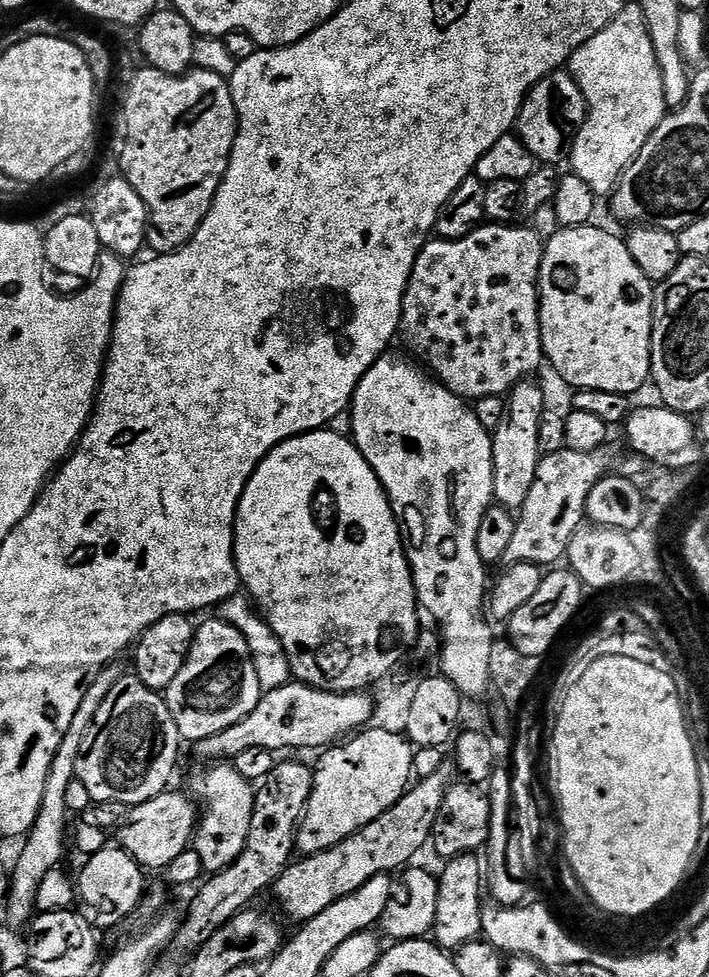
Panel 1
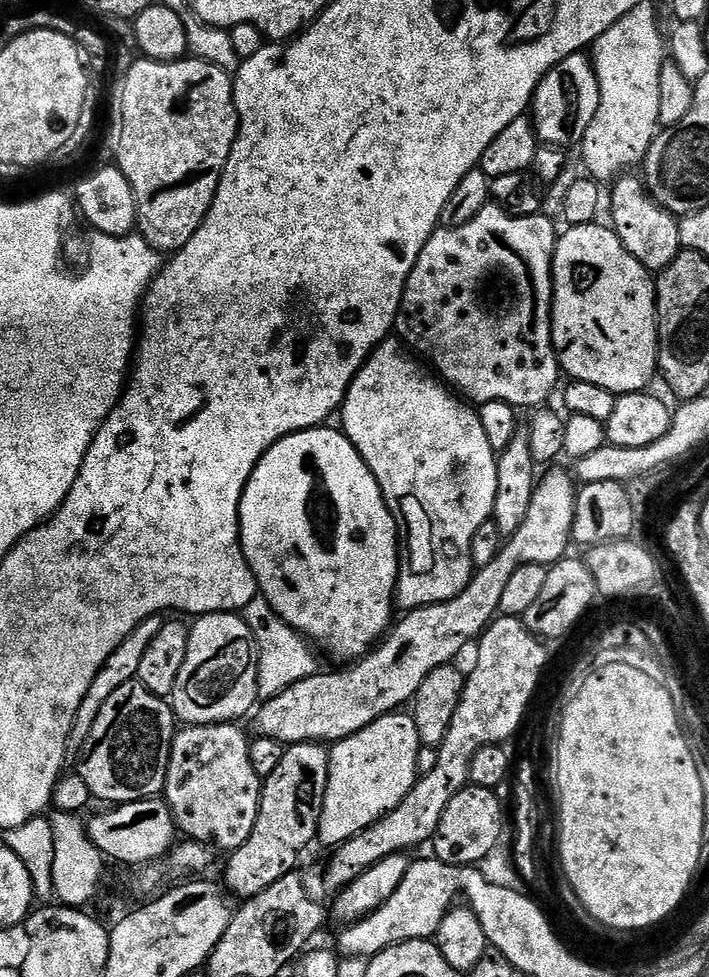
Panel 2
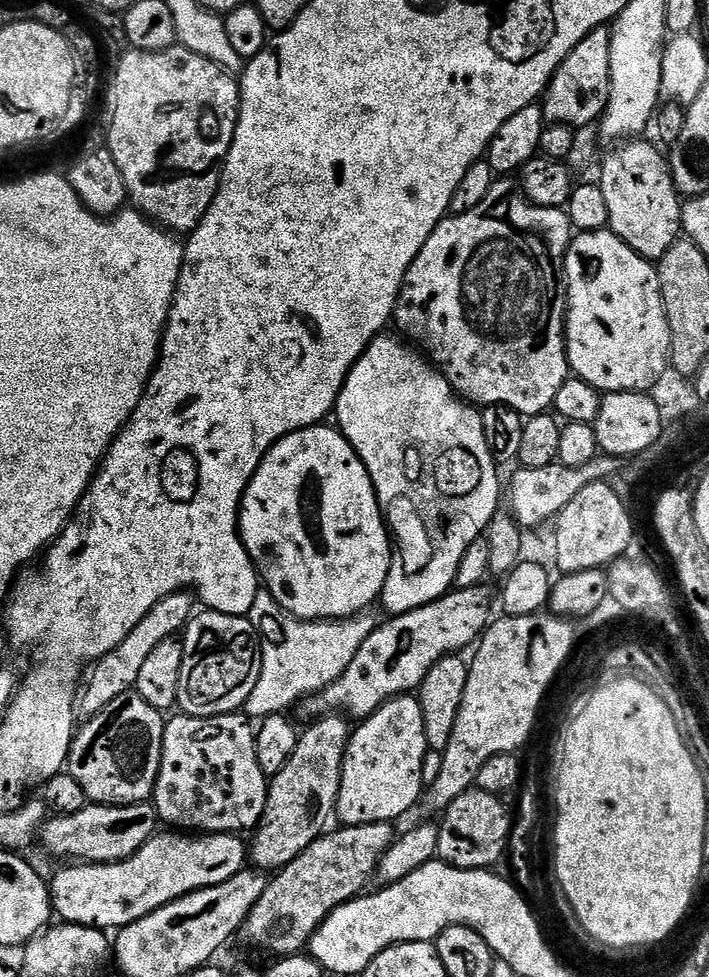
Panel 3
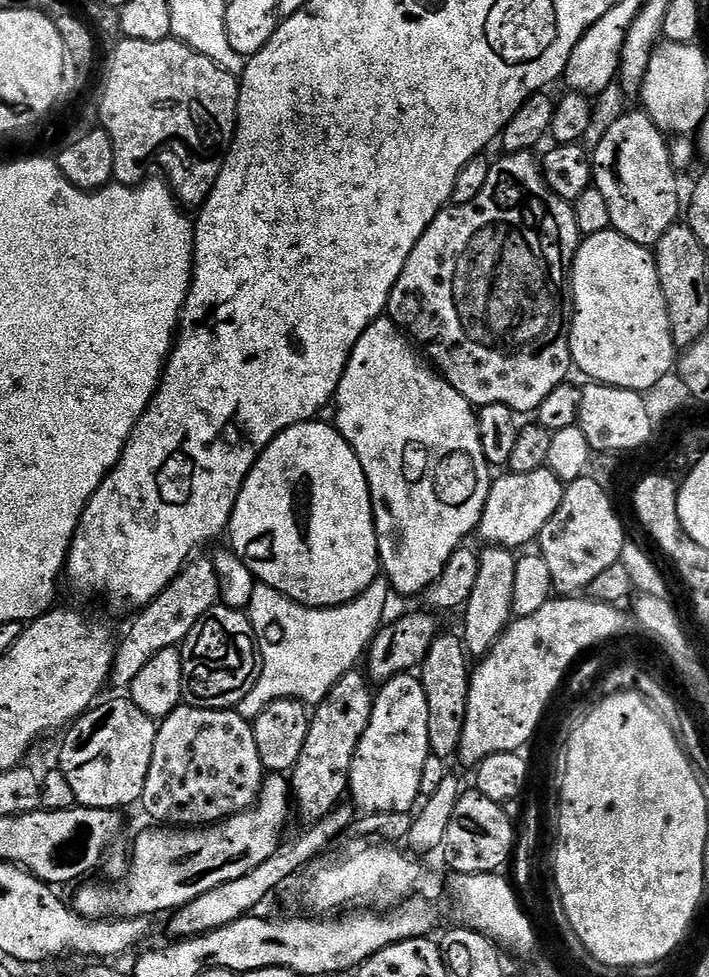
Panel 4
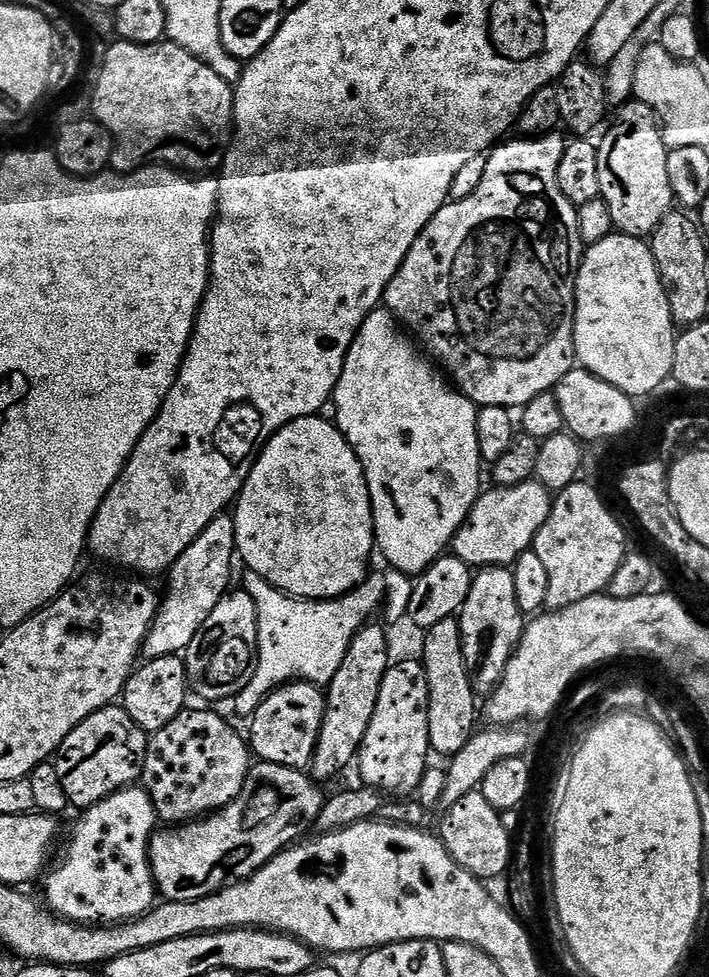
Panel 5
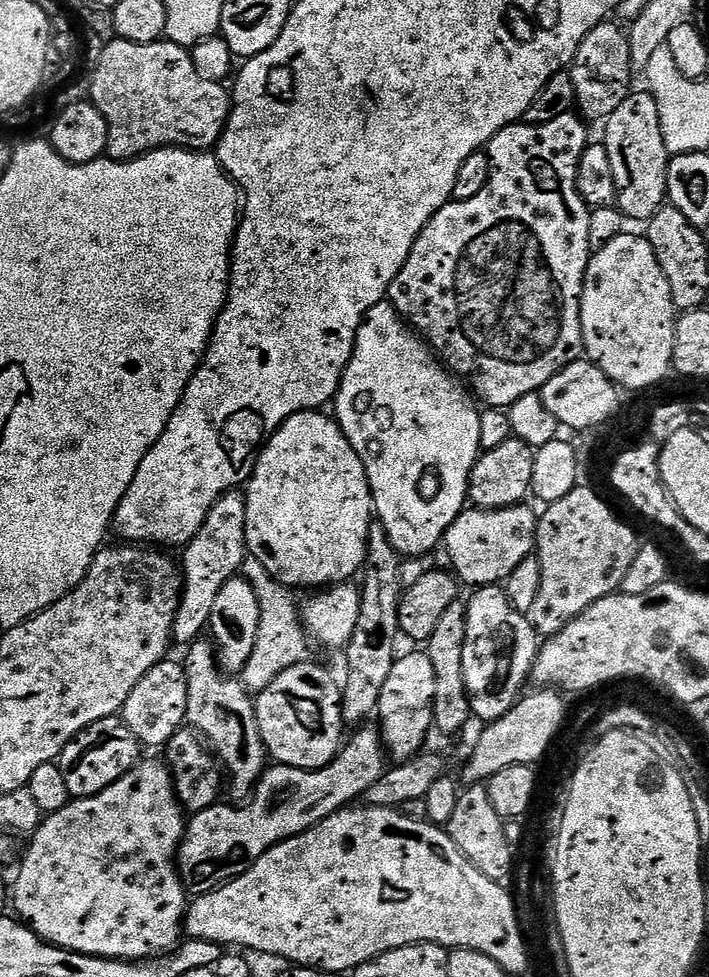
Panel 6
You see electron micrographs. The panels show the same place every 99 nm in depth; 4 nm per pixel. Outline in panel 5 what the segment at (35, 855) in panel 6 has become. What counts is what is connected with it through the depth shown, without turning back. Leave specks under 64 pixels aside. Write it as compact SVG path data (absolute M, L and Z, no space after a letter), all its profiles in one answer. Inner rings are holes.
M129 786L107 800L83 809L79 816L80 821L73 826L72 837L64 848L64 861L43 877L43 899L47 907L55 915L81 926L111 926L139 920L151 911L158 900L156 879L152 876L152 863L148 860L148 843L158 828L158 817L150 794L143 787Z

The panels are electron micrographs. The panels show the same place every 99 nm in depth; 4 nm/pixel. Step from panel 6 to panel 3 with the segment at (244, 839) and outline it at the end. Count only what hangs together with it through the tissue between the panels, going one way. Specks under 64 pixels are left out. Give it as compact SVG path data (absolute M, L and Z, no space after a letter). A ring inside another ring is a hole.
M176 830L164 831L150 837L125 860L113 864L72 862L67 865L69 868L58 869L56 877L50 880L53 913L66 924L119 930L186 894L216 888L245 871L250 852L239 835L230 832L181 834Z

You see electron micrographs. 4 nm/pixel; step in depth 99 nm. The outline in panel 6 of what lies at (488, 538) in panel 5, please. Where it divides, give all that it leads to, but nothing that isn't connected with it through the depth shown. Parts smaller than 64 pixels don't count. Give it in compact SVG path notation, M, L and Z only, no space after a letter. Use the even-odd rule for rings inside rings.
M527 503L515 504L513 508L465 507L442 541L442 552L448 555L451 571L461 585L496 586L507 581L508 576L527 556L533 555L536 547L537 513L528 509Z

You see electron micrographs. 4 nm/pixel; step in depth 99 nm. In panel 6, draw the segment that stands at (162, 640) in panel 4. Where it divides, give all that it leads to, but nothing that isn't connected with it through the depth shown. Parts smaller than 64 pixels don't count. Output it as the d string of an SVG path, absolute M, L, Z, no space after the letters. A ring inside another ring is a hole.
M240 490L223 492L210 506L202 530L183 549L182 591L180 605L174 618L172 639L187 646L205 635L210 614L214 614L214 601L226 582L230 582L243 569L246 559L246 502Z

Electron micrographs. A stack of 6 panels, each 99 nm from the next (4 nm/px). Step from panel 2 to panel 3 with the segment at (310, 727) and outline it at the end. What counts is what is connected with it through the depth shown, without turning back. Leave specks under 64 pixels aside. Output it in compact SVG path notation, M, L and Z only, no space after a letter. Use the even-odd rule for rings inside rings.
M488 586L456 588L426 606L410 608L393 615L388 618L392 620L385 624L383 621L372 631L370 638L362 642L362 650L354 654L354 662L346 666L342 678L315 696L309 696L303 701L302 708L312 718L321 714L347 714L349 717L367 718L395 696L415 693L426 674L430 674L432 667L442 657L463 653L463 648L471 649L479 641L493 615L492 604L494 608L494 592Z

